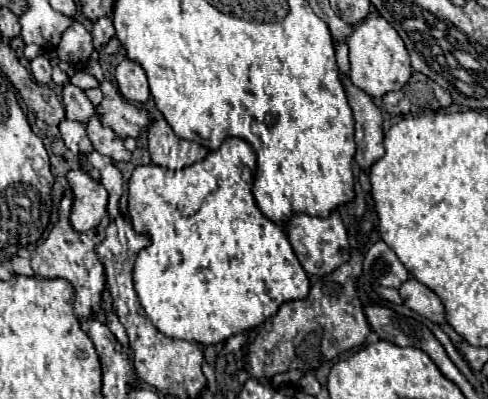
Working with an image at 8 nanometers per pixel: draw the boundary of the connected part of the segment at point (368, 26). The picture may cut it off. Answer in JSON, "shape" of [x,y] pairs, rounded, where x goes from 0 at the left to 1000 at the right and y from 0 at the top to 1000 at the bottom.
{"shape":[[[752,43],[727,68],[715,93],[715,193],[727,218],[744,223],[760,243],[785,243],[797,228],[818,228],[842,193],[842,158],[830,108],[814,78],[785,43]]]}

